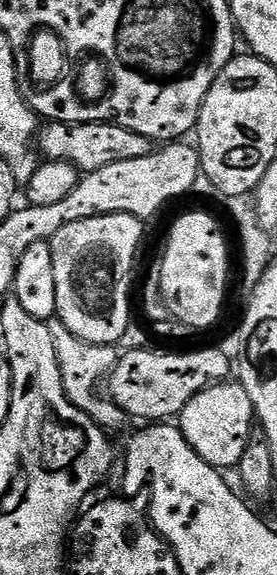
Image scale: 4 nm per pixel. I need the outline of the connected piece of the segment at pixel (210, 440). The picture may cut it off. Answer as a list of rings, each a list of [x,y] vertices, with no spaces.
[[[241,383],[230,384],[213,385],[200,391],[188,403],[188,407],[184,407],[176,421],[192,451],[196,451],[204,463],[219,471],[233,470],[238,466],[244,455],[244,447],[248,447],[250,435],[256,429],[254,408],[252,399],[248,399],[248,391],[244,391]]]

